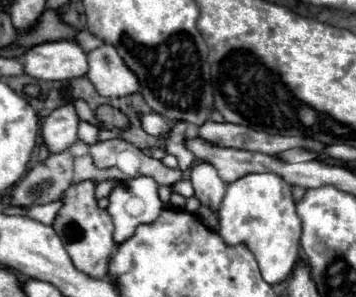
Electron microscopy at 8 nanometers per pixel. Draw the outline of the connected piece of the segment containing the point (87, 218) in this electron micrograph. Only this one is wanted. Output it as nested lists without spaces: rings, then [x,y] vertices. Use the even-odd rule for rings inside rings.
[[[91,179],[73,183],[73,193],[63,195],[63,207],[59,209],[53,229],[61,237],[73,265],[87,273],[89,277],[103,279],[107,277],[107,267],[109,267],[109,257],[117,251],[117,243],[113,241],[113,221],[107,213],[107,209],[101,209],[95,199],[95,187],[97,183]]]

